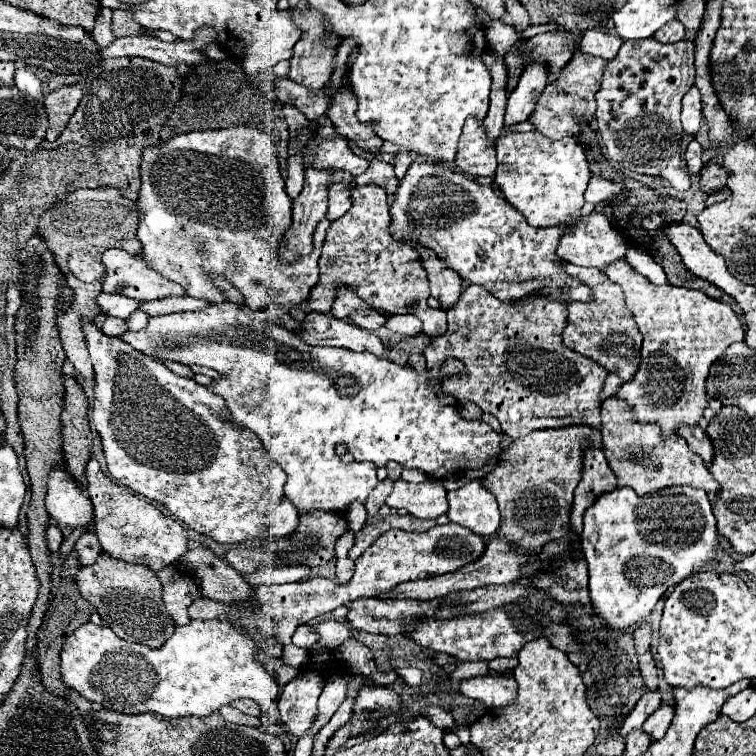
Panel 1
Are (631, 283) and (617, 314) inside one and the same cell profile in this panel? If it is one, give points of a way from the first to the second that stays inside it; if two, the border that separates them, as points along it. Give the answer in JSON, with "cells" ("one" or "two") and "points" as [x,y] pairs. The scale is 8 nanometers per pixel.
{"cells":"two","points":[[606,273],[611,282],[618,284],[622,288],[627,308],[633,313],[639,332],[643,335],[639,369],[633,380],[624,383]]}

